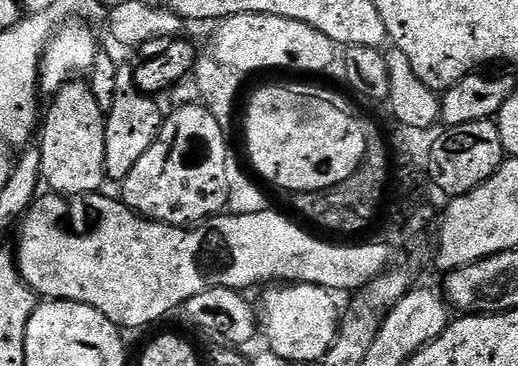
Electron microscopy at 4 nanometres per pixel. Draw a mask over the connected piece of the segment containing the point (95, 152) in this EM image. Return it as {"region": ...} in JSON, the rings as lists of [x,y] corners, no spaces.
{"region":[[[84,80],[67,82],[58,93],[51,95],[50,102],[52,107],[49,110],[47,107],[42,118],[42,129],[38,134],[38,145],[41,150],[40,176],[43,185],[48,185],[47,189],[51,193],[69,200],[97,193],[101,189],[100,185],[106,182],[106,113],[99,108],[94,92]]]}

